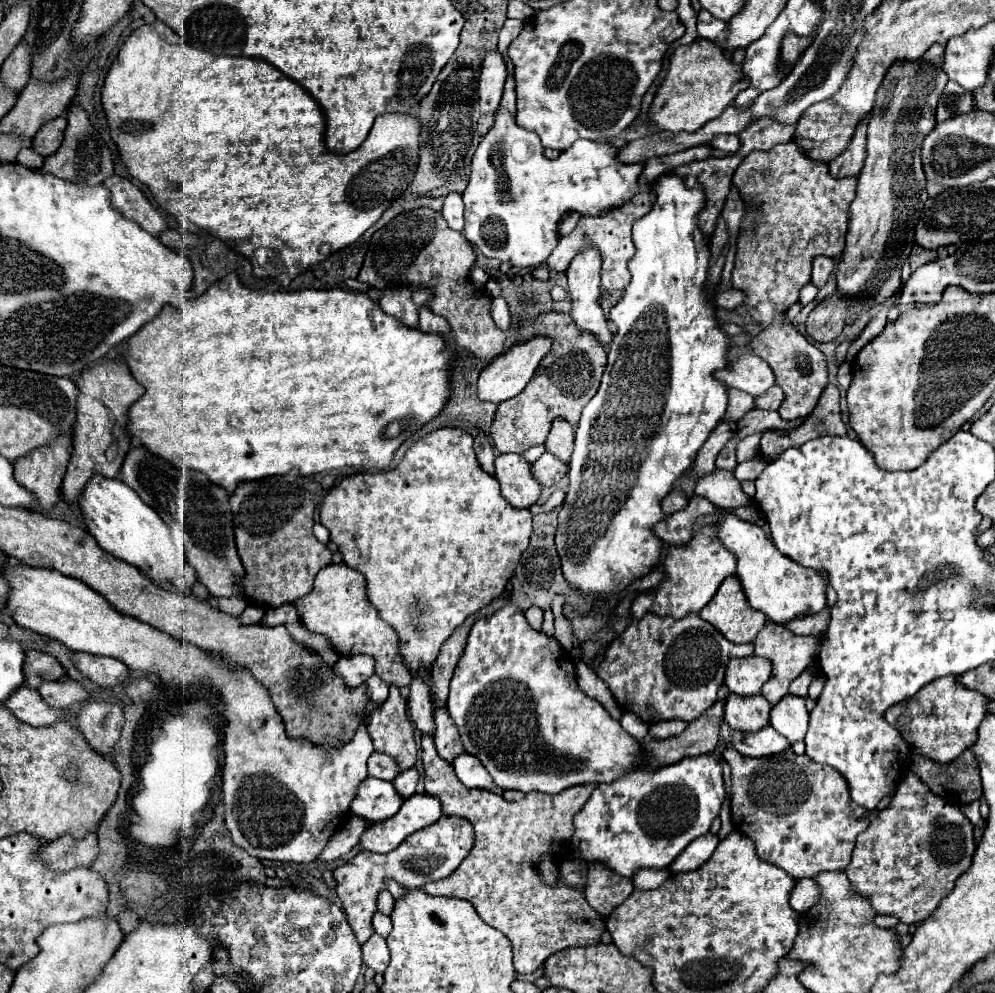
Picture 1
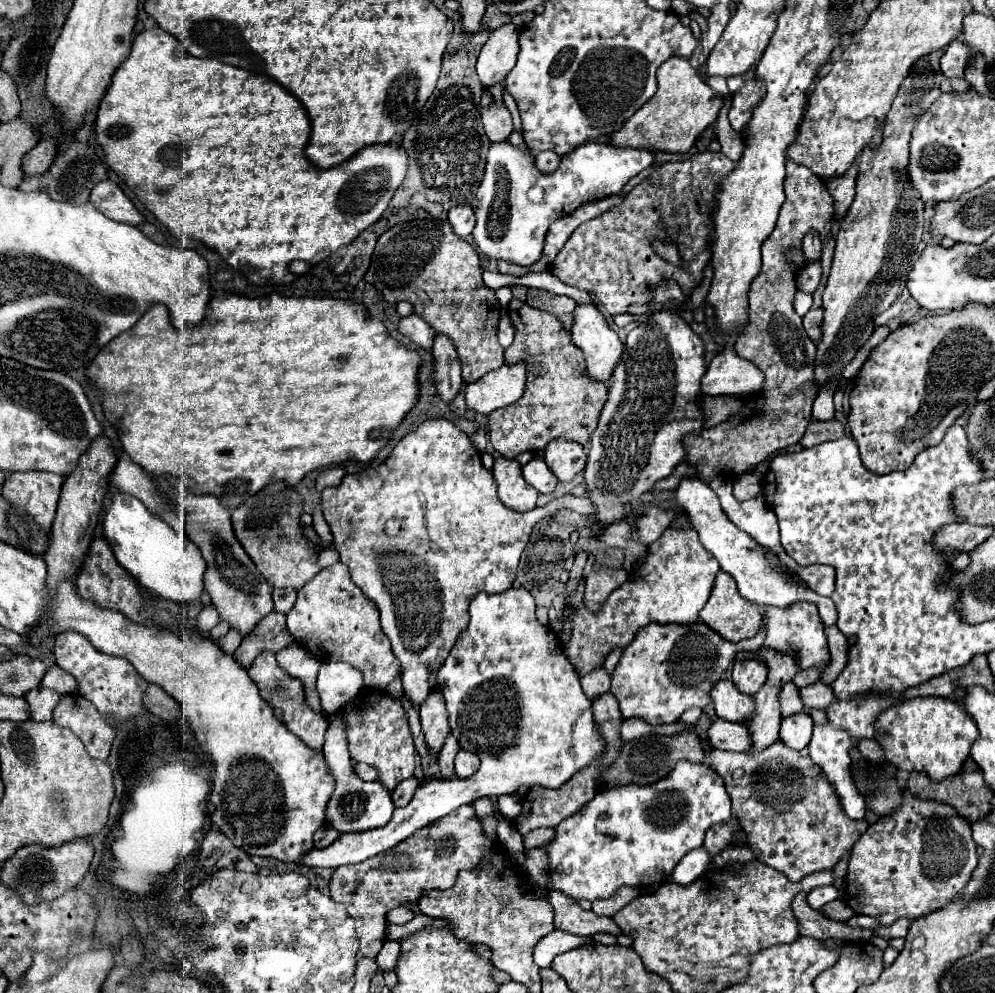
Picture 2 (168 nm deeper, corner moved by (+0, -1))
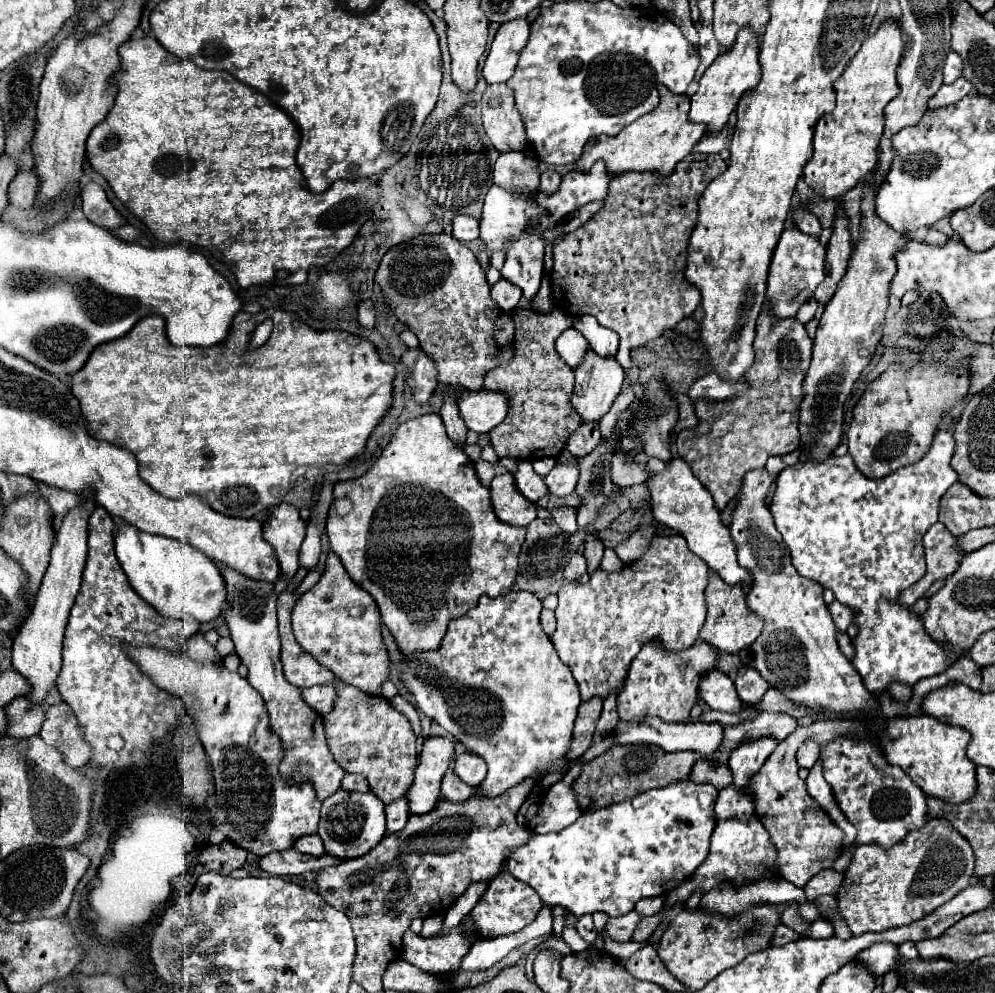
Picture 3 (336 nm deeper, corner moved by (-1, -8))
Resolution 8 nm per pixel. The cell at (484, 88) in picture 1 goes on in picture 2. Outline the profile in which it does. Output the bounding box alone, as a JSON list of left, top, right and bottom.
[476,23,520,85]

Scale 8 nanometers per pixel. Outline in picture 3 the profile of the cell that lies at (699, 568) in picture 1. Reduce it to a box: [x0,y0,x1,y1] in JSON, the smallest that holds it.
[551,534,709,700]

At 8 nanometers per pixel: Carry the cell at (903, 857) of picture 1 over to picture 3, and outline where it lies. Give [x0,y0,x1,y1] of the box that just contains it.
[837,818,975,936]

